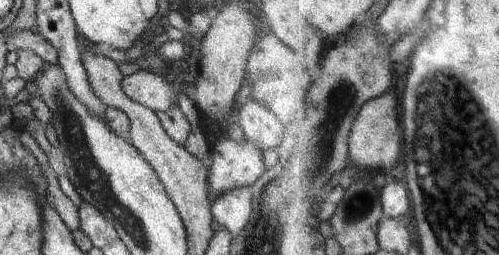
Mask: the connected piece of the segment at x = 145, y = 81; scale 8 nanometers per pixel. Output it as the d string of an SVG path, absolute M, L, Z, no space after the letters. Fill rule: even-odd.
M139 70L123 77L121 89L130 100L146 106L155 113L168 110L177 102L177 93L171 82L160 72L152 70Z

